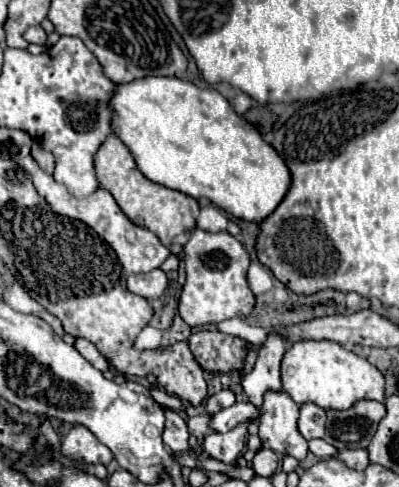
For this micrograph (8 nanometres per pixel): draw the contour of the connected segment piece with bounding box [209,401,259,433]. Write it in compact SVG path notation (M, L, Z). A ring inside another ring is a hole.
M249 401L245 403L235 403L215 415L211 415L209 427L217 433L225 433L229 429L233 429L237 423L241 421L253 421L259 417L259 409L255 409L255 405L251 405Z

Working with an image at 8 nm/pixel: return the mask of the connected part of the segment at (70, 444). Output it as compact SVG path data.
M75 425L63 439L61 445L63 453L75 453L75 457L83 457L87 463L103 463L109 465L113 459L113 453L109 447L97 441L97 437L83 425Z

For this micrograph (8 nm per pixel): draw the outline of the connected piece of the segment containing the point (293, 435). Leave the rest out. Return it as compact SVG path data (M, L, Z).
M267 393L261 417L259 417L259 439L263 447L275 453L291 455L303 461L307 455L307 441L297 429L299 405L285 393Z

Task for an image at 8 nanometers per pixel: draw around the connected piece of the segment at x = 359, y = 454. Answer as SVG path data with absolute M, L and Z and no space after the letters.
M339 449L335 455L345 467L355 469L355 471L363 471L369 461L367 461L367 451L365 449Z

